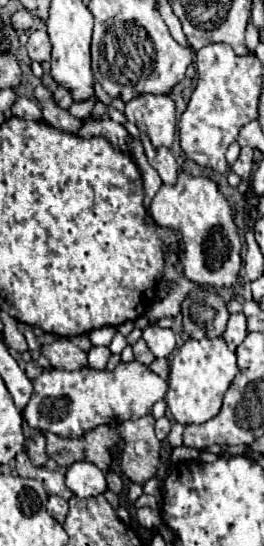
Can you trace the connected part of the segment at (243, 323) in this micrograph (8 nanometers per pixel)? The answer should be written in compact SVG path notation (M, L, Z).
M239 312L239 314L231 314L229 320L227 320L227 326L225 326L225 332L223 332L223 338L227 342L227 346L231 350L235 350L247 336L247 320L245 316Z

